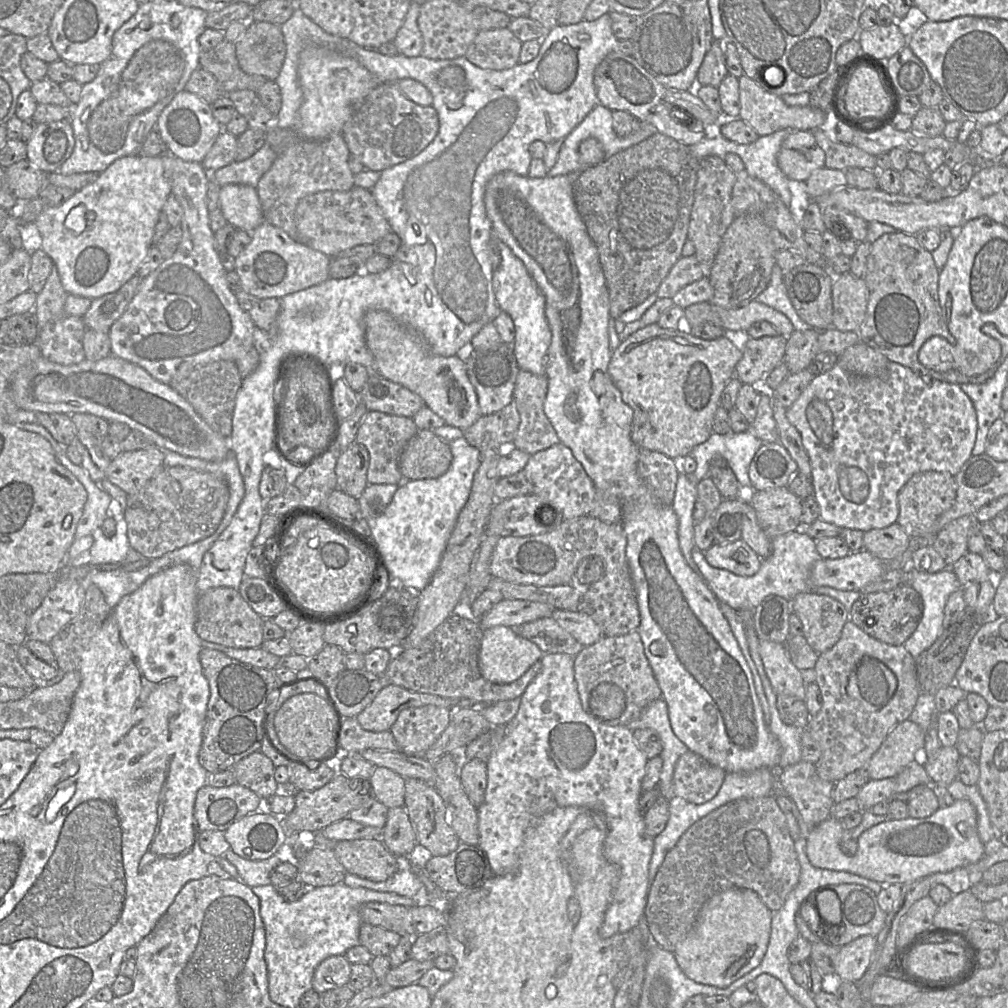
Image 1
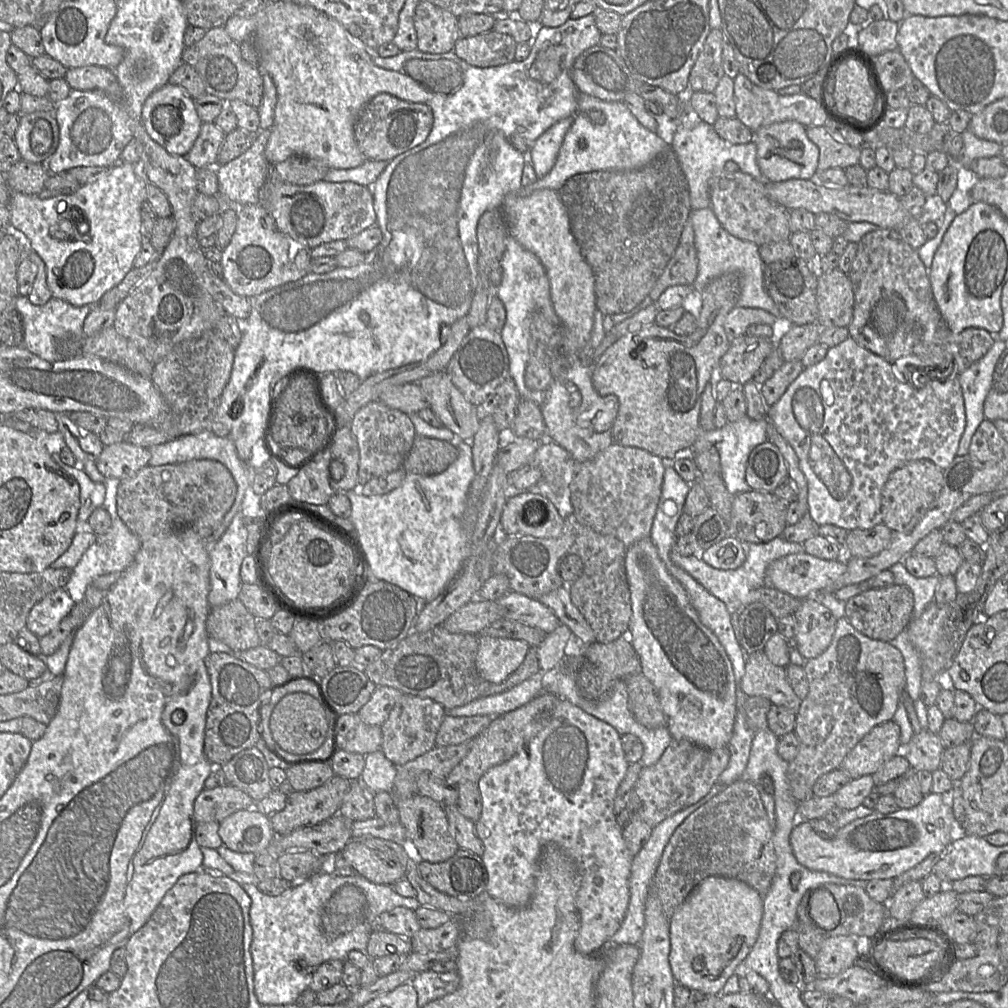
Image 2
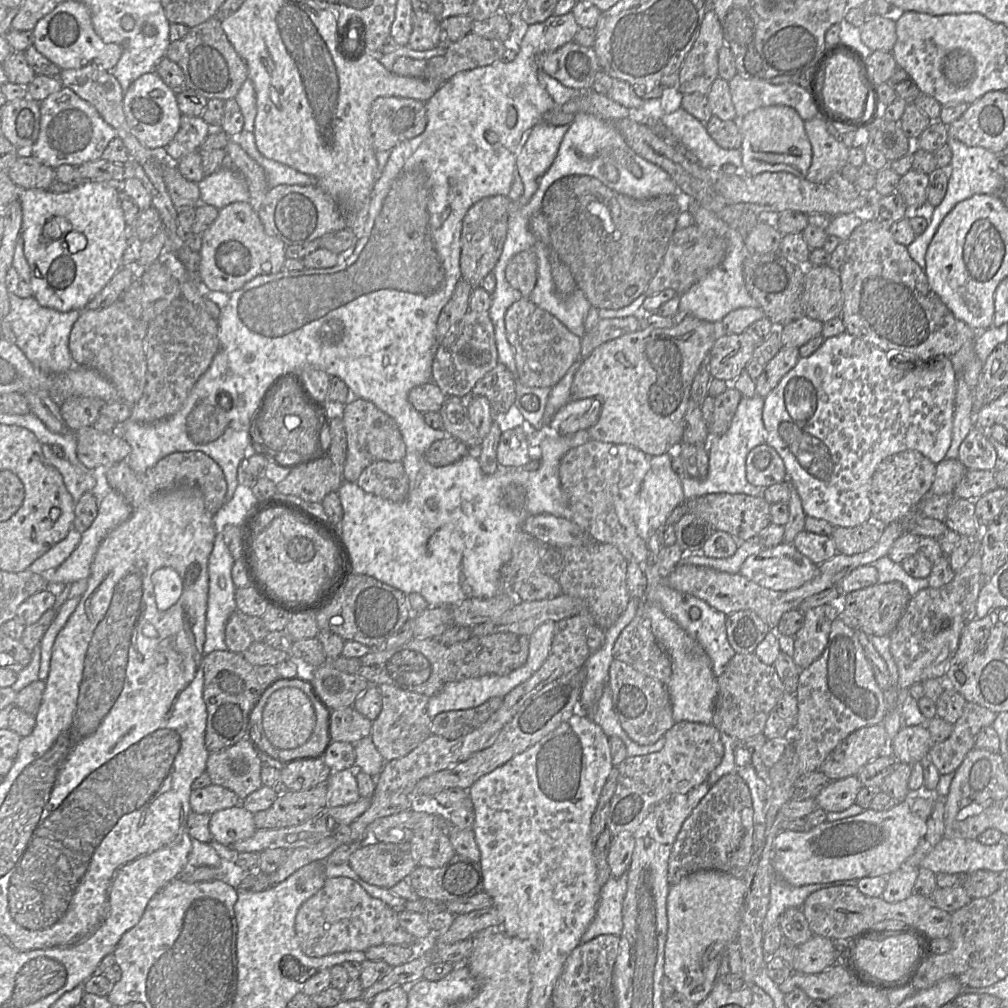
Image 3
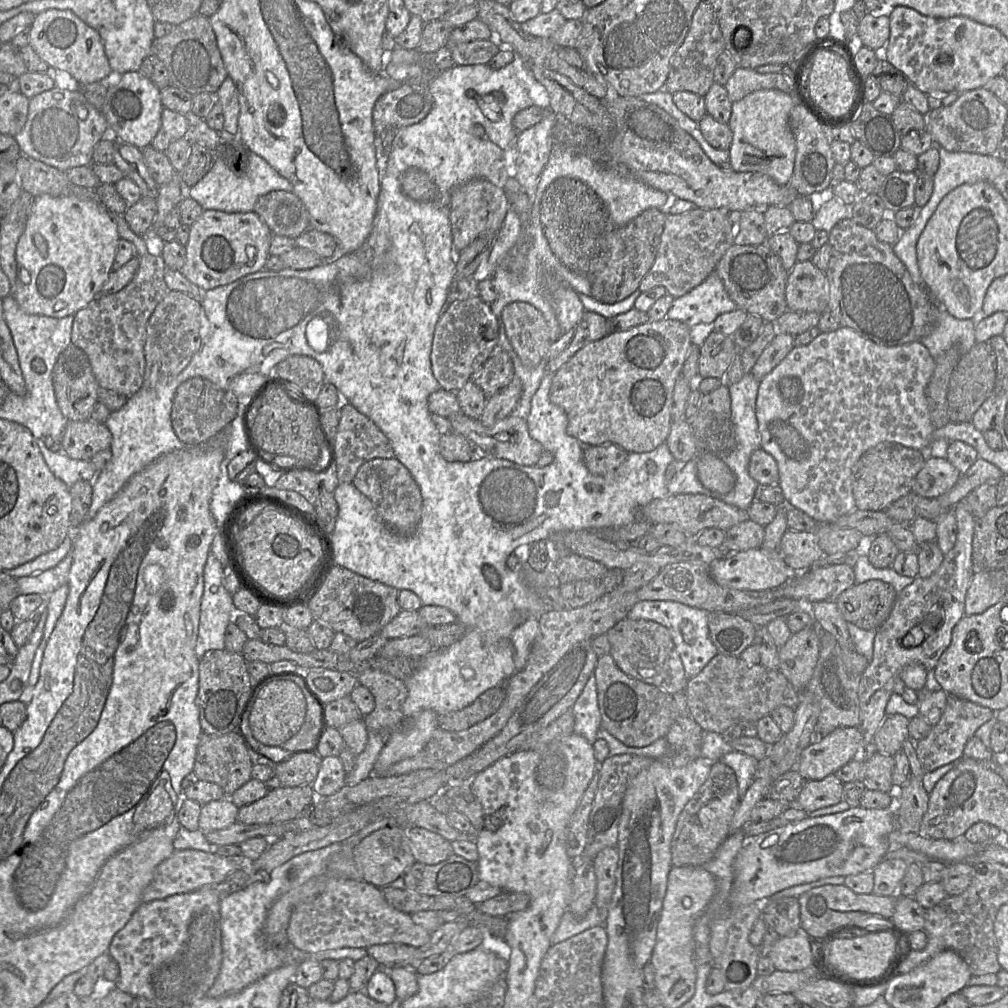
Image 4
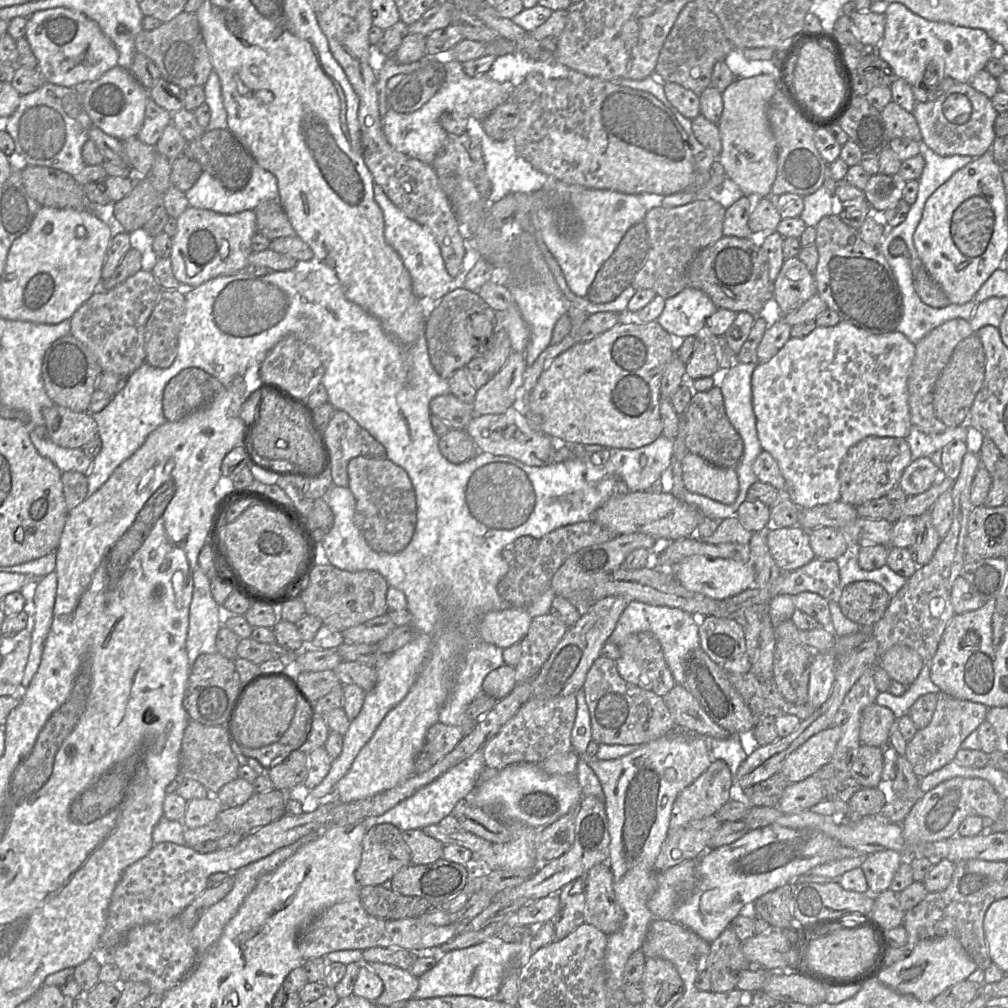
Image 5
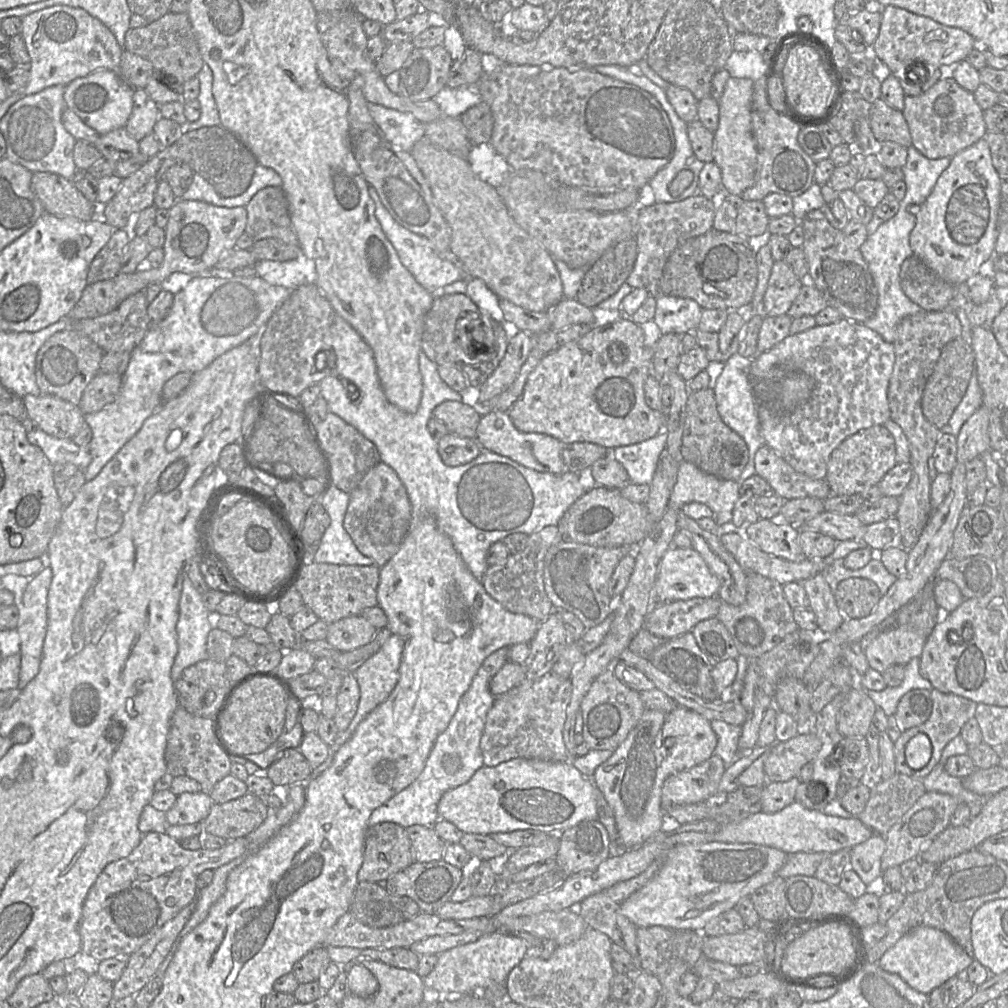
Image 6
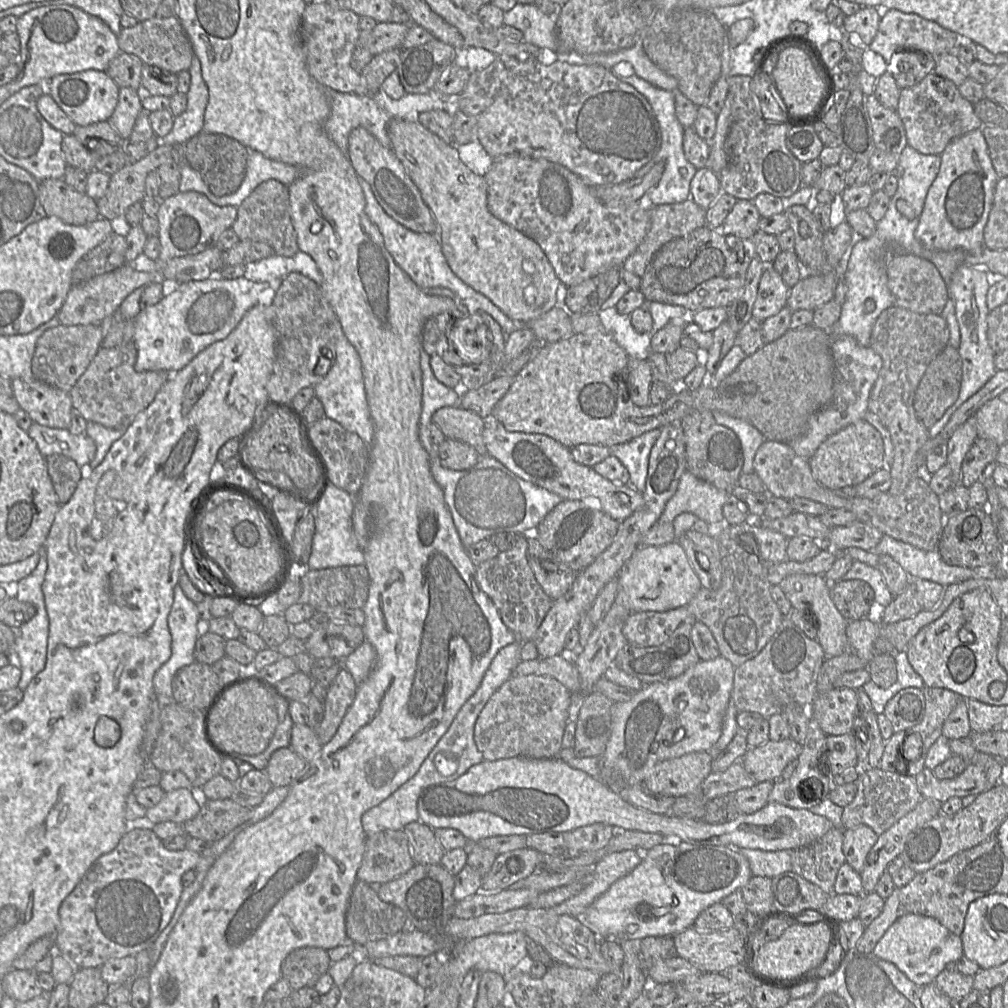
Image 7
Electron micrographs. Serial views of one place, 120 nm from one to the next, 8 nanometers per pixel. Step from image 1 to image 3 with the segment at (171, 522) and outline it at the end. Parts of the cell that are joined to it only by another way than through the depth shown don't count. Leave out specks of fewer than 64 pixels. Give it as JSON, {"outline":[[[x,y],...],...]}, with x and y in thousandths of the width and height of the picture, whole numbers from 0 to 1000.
{"outline":[[[198,447],[171,449],[140,469],[132,467],[126,457],[113,459],[105,467],[108,481],[122,492],[132,506],[155,491],[178,483],[196,485],[208,511],[212,512],[224,499],[225,478],[221,466],[212,455]]]}

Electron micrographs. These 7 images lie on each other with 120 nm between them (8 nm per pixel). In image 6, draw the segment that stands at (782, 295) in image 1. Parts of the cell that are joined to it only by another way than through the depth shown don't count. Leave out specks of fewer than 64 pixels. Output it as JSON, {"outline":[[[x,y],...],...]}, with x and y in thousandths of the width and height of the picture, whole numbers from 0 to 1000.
{"outline":[[[654,293],[647,318],[657,331],[677,333],[692,326],[696,309],[687,297]]]}

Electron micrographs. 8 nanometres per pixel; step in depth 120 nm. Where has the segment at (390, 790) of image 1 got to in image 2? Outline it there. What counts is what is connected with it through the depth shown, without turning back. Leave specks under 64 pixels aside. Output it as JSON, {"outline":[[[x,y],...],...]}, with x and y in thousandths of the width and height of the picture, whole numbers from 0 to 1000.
{"outline":[[[379,744],[362,749],[358,774],[369,786],[388,786],[393,770],[392,759],[382,751]]]}

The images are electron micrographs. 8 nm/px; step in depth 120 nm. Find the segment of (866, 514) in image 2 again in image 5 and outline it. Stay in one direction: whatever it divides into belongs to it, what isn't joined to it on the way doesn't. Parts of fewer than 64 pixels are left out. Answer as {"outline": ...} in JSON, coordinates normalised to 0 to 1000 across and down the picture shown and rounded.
{"outline":[[[833,318],[826,324],[810,324],[797,335],[785,334],[773,349],[762,359],[750,362],[746,371],[746,401],[750,414],[750,426],[754,441],[771,457],[780,478],[781,492],[794,505],[806,504],[811,501],[821,500],[833,496],[833,480],[831,465],[833,459],[845,442],[862,433],[899,435],[905,425],[901,401],[900,377],[908,354],[908,341],[893,329],[876,332],[861,330],[839,318]]]}

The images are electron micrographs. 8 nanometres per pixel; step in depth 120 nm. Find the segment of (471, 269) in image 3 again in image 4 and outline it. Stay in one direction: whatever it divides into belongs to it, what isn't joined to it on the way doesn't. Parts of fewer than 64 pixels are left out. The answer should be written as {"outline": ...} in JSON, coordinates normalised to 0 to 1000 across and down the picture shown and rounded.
{"outline":[[[473,177],[452,186],[446,194],[445,215],[449,245],[457,249],[480,231],[492,233],[506,208],[506,199],[498,187],[486,180]]]}

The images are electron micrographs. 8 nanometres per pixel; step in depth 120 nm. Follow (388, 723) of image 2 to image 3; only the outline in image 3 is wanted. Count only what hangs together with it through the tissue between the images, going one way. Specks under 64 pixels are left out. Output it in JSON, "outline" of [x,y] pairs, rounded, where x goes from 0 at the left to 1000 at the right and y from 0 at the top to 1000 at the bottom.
{"outline":[[[382,678],[375,680],[375,683],[379,704],[369,715],[367,731],[383,756],[404,749],[428,728],[428,712],[424,707],[426,691]]]}

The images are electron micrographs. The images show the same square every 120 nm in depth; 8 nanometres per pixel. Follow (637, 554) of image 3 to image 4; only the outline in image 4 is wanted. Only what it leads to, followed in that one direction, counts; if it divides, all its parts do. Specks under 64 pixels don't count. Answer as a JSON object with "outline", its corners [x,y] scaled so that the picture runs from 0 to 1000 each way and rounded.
{"outline":[[[610,440],[579,442],[578,456],[587,470],[598,472],[612,465],[623,450]]]}

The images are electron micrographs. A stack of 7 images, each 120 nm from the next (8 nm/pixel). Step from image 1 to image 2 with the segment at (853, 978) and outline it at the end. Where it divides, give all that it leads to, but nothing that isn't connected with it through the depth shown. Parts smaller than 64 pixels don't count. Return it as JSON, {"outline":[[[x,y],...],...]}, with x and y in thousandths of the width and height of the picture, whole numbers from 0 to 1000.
{"outline":[[[850,929],[818,931],[808,951],[813,969],[827,969],[848,957],[852,951],[848,933]]]}

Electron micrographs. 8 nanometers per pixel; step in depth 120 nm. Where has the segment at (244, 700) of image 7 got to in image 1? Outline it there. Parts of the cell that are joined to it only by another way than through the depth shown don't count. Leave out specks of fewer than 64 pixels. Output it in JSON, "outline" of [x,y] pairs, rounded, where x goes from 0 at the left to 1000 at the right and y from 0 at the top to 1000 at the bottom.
{"outline":[[[299,688],[286,692],[272,710],[272,723],[277,736],[300,753],[317,753],[331,745],[333,711],[324,693],[312,688]]]}

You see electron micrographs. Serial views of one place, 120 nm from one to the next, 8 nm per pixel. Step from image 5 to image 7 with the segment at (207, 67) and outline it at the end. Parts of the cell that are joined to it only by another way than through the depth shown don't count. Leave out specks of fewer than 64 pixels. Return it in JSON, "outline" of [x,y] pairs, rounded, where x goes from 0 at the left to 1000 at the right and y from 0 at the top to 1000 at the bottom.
{"outline":[[[176,17],[150,18],[116,35],[119,52],[135,55],[144,64],[155,65],[172,73],[187,69],[192,57],[189,42]]]}

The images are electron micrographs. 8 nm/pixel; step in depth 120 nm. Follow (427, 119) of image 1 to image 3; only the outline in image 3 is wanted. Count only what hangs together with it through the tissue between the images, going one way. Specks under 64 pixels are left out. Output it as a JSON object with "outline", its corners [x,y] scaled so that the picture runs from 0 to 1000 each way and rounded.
{"outline":[[[389,95],[375,96],[367,108],[367,132],[373,151],[389,149],[423,127],[422,101]]]}

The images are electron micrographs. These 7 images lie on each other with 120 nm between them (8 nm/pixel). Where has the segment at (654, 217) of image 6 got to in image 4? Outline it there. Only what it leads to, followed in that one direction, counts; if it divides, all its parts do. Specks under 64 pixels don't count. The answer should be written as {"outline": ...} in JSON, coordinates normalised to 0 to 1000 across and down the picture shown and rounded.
{"outline":[[[688,206],[676,212],[662,212],[659,227],[649,261],[637,277],[631,290],[642,290],[650,285],[658,285],[669,297],[674,296],[695,282],[710,267],[719,250],[728,243],[729,223],[726,223],[725,208]]]}

